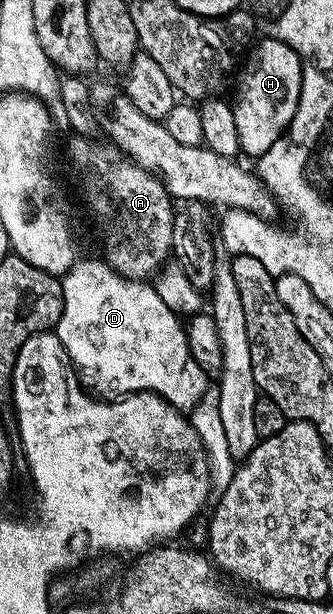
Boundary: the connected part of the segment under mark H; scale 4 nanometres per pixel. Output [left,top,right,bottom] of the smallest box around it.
[233,36,303,160]

